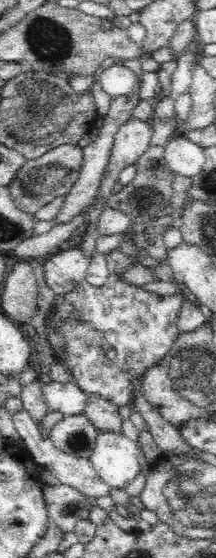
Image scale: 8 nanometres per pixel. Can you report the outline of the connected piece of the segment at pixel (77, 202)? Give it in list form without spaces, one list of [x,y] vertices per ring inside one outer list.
[[[134,71],[134,75],[138,77],[132,91],[126,93],[126,95],[119,95],[110,102],[109,110],[100,121],[94,122],[92,127],[92,139],[86,147],[83,147],[83,166],[78,177],[78,181],[74,183],[74,187],[68,190],[65,195],[65,200],[61,210],[56,215],[55,219],[58,224],[68,223],[72,221],[72,218],[78,215],[87,207],[88,204],[94,200],[94,197],[98,195],[98,190],[101,187],[101,182],[106,171],[106,166],[109,162],[110,152],[113,149],[114,137],[116,137],[117,131],[129,121],[130,116],[133,115],[134,110],[142,101],[142,75],[138,75],[138,71]]]

